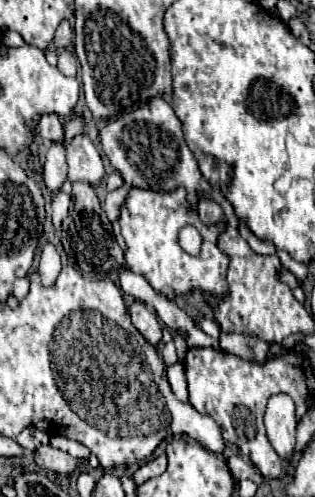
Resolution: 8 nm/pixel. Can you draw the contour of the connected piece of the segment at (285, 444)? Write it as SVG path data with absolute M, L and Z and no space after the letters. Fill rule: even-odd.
M275 394L267 402L265 412L265 428L267 438L281 460L293 460L293 446L295 446L295 402L287 394Z

